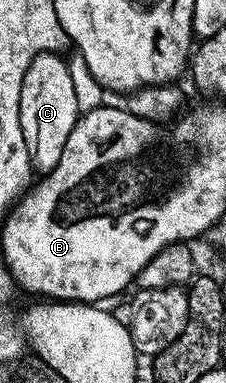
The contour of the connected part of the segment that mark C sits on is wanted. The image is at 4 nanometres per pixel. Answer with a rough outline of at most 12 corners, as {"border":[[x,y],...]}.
{"border":[[37,55],[19,91],[34,170],[48,174],[79,116],[69,61]]}

